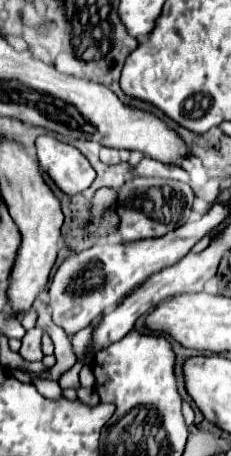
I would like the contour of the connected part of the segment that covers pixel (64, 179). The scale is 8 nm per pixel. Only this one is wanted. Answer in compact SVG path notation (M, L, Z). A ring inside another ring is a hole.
M46 134L36 138L36 150L42 170L64 194L80 194L94 182L96 172L92 164L72 144L60 142Z

